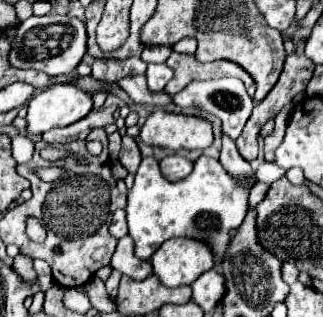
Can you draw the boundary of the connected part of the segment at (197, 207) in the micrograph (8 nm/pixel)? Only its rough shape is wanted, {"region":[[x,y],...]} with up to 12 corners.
{"region":[[201,155],[171,183],[141,161],[125,207],[135,255],[171,237],[225,259],[257,183],[285,169],[261,163],[255,181]]}

